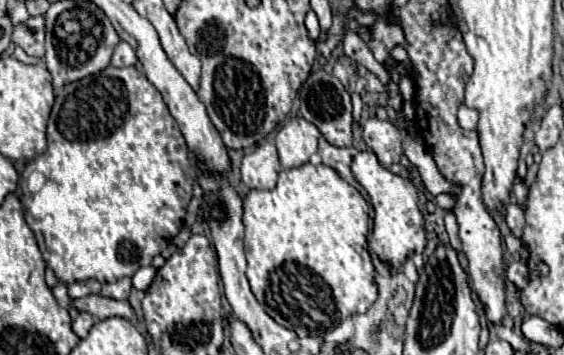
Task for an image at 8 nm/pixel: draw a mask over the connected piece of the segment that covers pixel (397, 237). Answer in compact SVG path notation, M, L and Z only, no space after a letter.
M370 149L360 151L360 153L354 155L352 173L354 173L356 181L370 195L372 207L376 211L372 237L368 241L370 251L374 255L378 255L378 259L382 263L392 263L392 271L400 271L402 263L408 257L412 257L414 253L424 253L426 243L428 243L428 235L426 235L426 229L424 229L424 217L418 209L416 187L410 179L394 175L388 169L384 169Z

